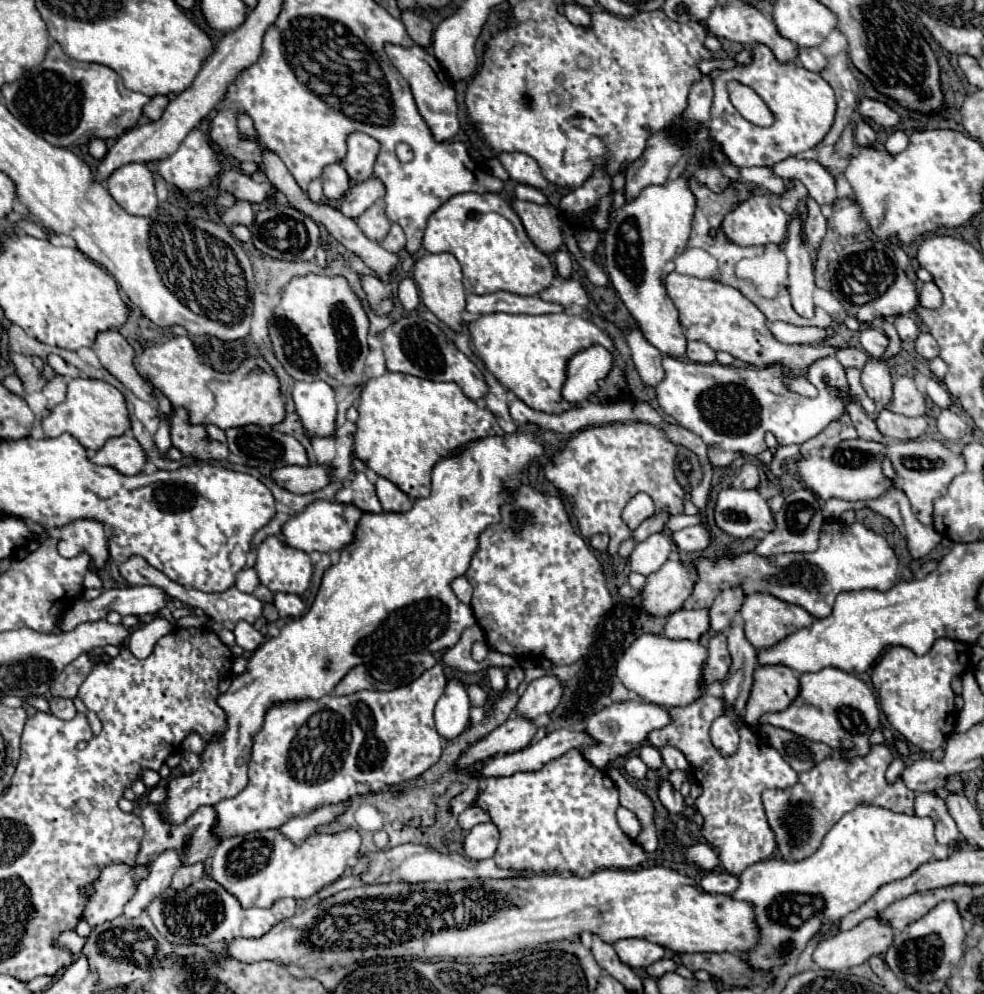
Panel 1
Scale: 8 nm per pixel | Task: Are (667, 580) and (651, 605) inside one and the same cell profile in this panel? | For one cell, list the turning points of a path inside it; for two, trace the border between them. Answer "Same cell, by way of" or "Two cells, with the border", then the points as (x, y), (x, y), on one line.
Same cell, by way of (653, 591)

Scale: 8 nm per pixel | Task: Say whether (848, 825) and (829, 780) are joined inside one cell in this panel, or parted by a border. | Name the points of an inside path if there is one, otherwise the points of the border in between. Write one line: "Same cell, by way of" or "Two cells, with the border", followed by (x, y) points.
Two cells, with the border (817, 850), (822, 844), (822, 839), (824, 839), (826, 833), (846, 813), (853, 811), (853, 808), (861, 804), (872, 804), (884, 809)

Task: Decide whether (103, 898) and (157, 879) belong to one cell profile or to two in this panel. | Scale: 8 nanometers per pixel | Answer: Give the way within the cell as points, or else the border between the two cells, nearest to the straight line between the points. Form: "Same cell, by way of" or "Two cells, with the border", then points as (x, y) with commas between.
Two cells, with the border (123, 916), (126, 903), (136, 894), (137, 884), (144, 877), (148, 876), (150, 866)

